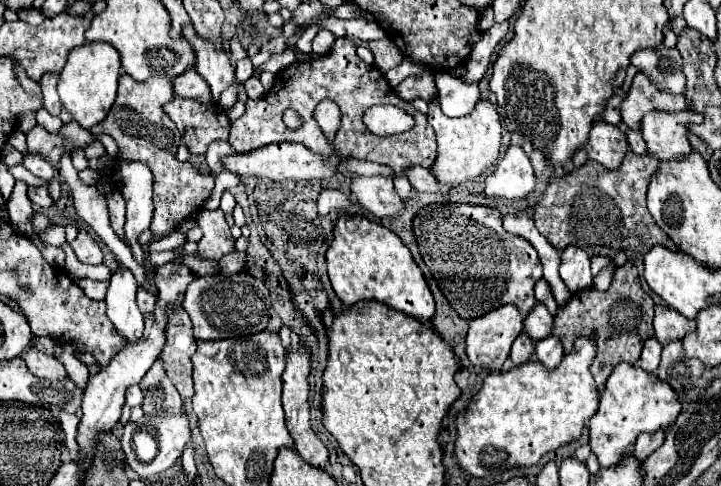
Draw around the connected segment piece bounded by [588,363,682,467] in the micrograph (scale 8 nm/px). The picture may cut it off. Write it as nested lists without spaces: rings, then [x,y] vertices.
[[[630,363],[616,365],[600,395],[598,411],[588,423],[592,453],[598,457],[602,467],[614,467],[632,453],[632,445],[640,433],[656,433],[670,427],[676,421],[680,409],[682,403],[676,391],[668,383],[660,381],[654,373],[648,373]]]

